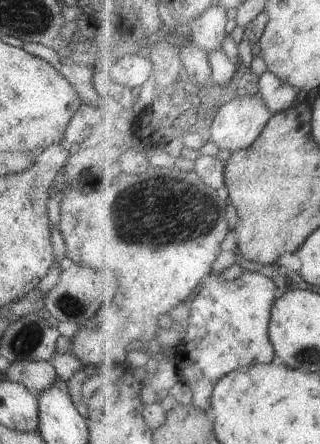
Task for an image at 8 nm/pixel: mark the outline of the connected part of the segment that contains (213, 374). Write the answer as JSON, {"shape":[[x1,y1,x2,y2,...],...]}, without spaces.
{"shape":[[245,271,244,274,234,280,226,280,221,272,212,272,190,301,192,308,191,317,188,320,188,333,178,348,177,354,182,360,183,383,188,384,194,394,192,404,205,411,213,412,214,390,224,376,230,372,244,368,248,364,256,365,260,362,272,364,278,361,277,348,271,337,271,322,273,308,276,306,276,281,271,276,262,272]]}

